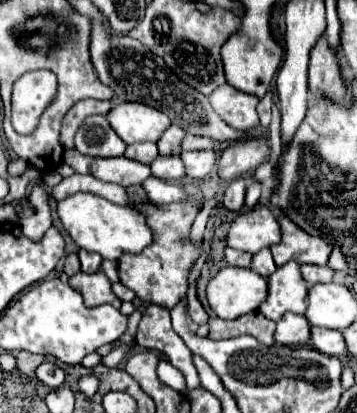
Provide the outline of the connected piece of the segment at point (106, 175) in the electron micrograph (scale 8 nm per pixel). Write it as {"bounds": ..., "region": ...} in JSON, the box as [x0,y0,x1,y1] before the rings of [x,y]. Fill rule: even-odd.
{"bounds":[64,150,150,188],"region":[[[66,150],[64,162],[70,164],[80,174],[92,174],[104,182],[120,184],[124,188],[132,184],[142,184],[150,176],[150,166],[124,156],[92,158],[80,154],[78,150]]]}

